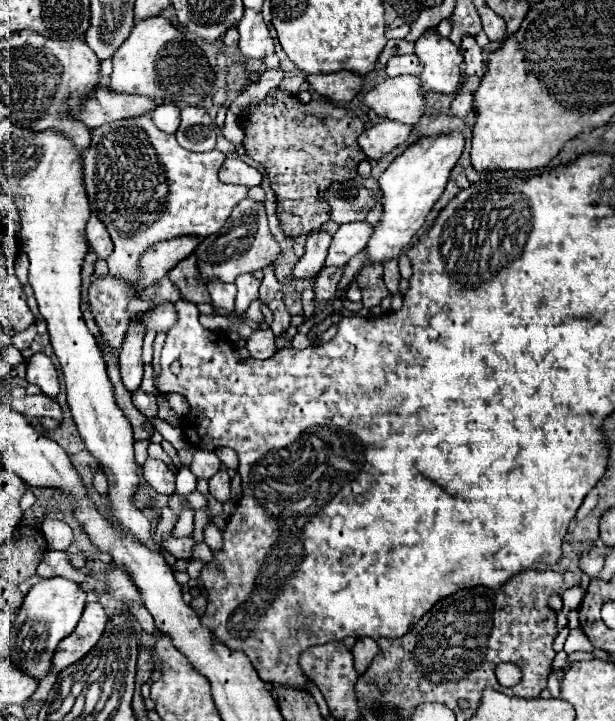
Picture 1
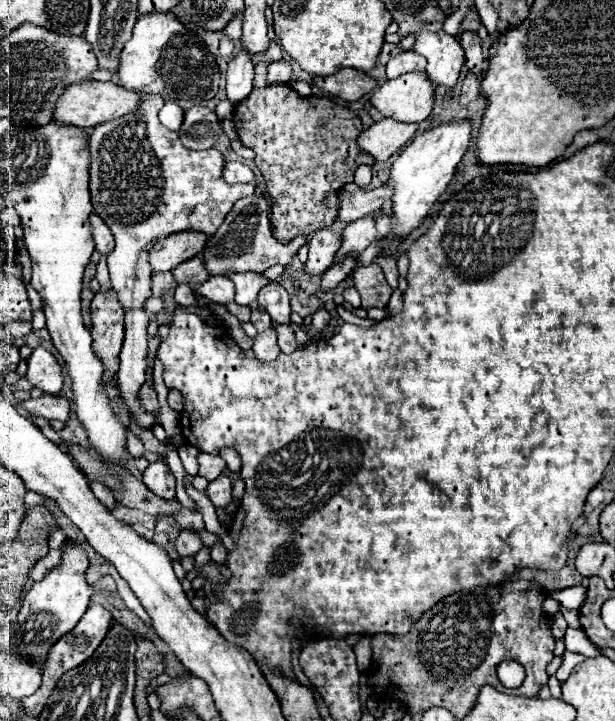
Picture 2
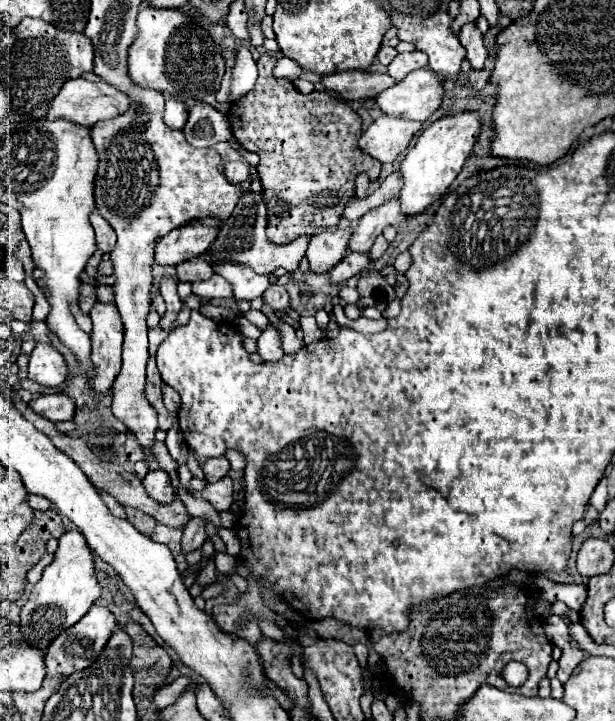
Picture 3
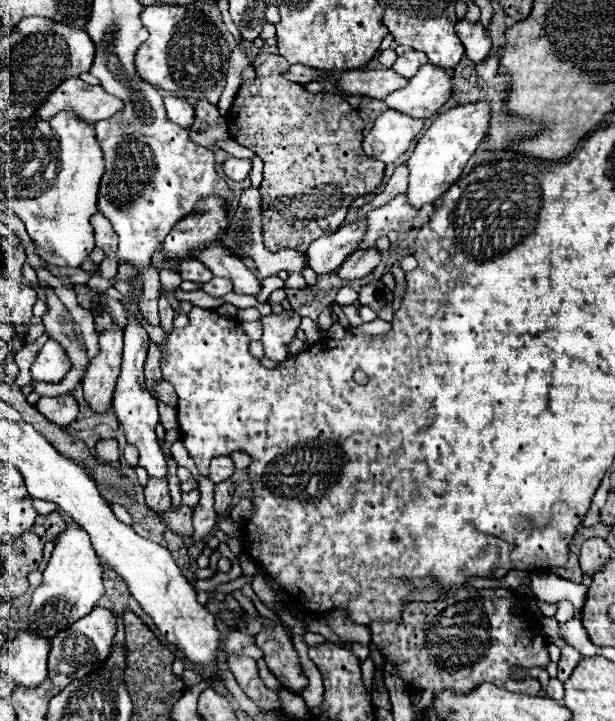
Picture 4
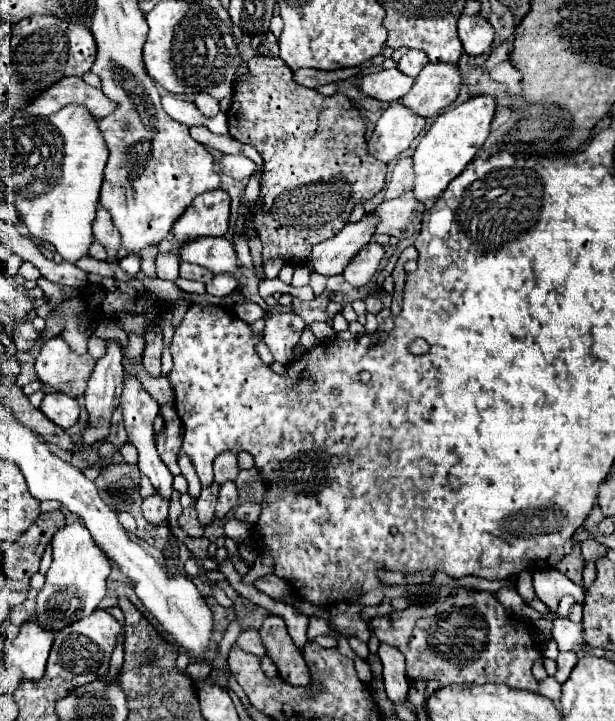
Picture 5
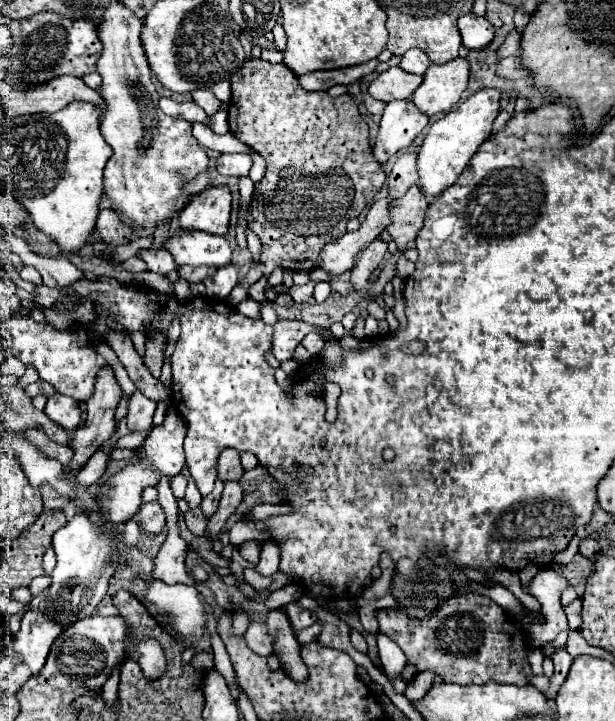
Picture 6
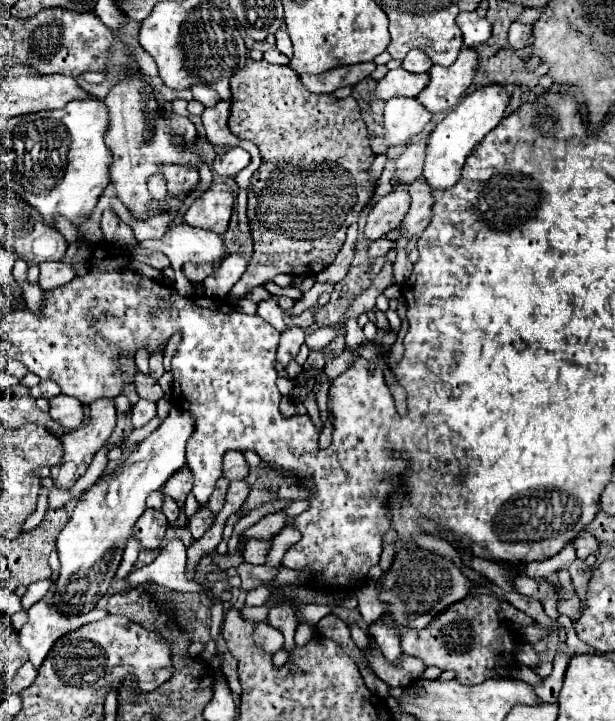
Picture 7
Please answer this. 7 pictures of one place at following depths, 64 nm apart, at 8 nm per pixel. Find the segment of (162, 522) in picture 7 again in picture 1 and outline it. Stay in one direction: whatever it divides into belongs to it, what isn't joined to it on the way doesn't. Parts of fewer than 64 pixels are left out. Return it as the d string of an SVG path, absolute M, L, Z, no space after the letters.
M148 458L142 466L144 480L160 494L172 494L174 492L174 472L166 466L166 462L158 458Z

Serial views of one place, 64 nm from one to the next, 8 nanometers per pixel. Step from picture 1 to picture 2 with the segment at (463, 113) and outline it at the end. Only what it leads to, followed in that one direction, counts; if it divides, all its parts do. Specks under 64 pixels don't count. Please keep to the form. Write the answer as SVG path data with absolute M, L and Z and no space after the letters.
M468 74L468 76L464 78L464 82L462 82L462 92L460 92L458 102L460 102L460 106L462 106L462 108L468 108L468 104L470 104L472 100L476 100L478 96L480 96L480 84L478 84L478 76Z

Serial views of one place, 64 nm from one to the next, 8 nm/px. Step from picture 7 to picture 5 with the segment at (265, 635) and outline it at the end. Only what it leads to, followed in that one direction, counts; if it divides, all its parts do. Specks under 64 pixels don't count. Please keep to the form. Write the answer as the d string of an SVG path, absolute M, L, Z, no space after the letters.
M246 630L246 632L242 632L242 634L238 636L238 640L236 640L236 646L238 646L240 650L246 650L246 652L254 654L254 656L264 656L264 654L266 654L266 648L264 648L262 642L260 642L258 630Z

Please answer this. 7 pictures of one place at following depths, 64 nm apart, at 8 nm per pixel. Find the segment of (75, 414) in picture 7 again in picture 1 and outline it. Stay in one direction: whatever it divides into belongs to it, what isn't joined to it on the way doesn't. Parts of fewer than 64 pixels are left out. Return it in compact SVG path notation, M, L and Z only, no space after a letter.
M44 394L36 396L24 396L24 398L14 398L12 400L12 410L24 414L26 418L40 418L40 416L50 416L54 420L62 420L62 410L56 404L54 398L48 398Z

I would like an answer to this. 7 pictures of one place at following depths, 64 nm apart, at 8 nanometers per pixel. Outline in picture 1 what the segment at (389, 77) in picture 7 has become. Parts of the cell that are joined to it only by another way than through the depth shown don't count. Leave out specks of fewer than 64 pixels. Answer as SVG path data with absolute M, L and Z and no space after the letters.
M346 70L330 74L310 74L306 76L306 80L320 98L330 102L350 102L362 88L362 76Z

